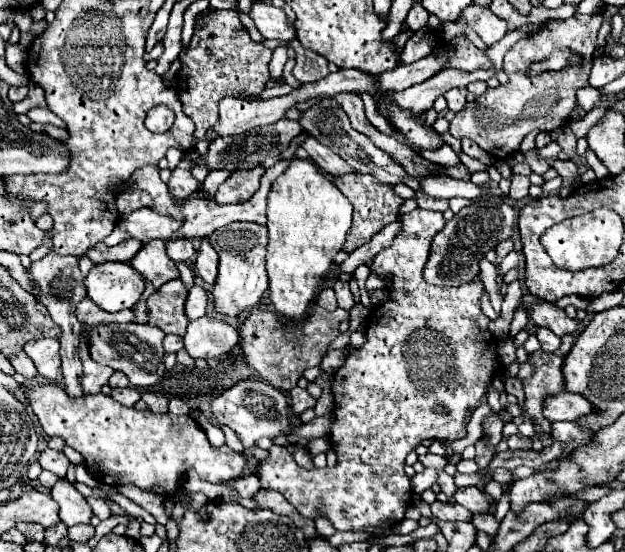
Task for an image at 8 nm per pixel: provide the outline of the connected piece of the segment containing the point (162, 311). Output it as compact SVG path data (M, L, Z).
M174 279L166 285L162 285L150 299L150 325L160 327L164 333L184 335L188 321L184 313L184 301L186 301L186 289L180 279Z

